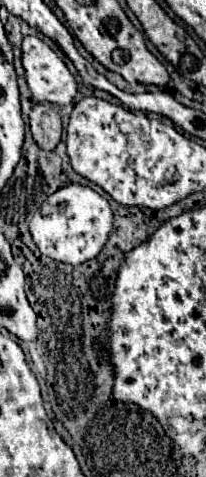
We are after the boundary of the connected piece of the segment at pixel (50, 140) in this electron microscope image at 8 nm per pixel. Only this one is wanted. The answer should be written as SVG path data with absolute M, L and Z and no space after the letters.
M35 105L29 113L29 125L33 139L41 149L53 151L61 141L61 119L51 105Z

